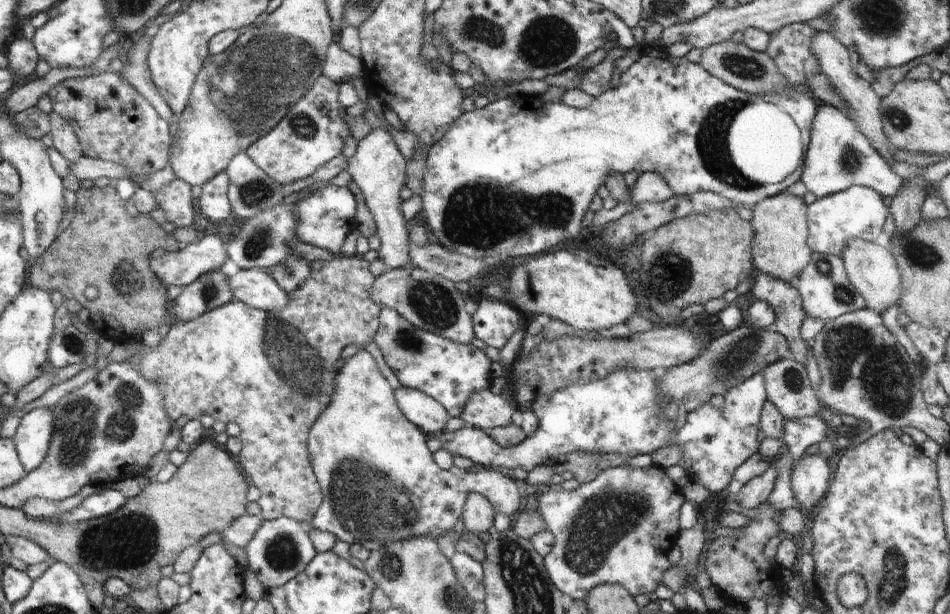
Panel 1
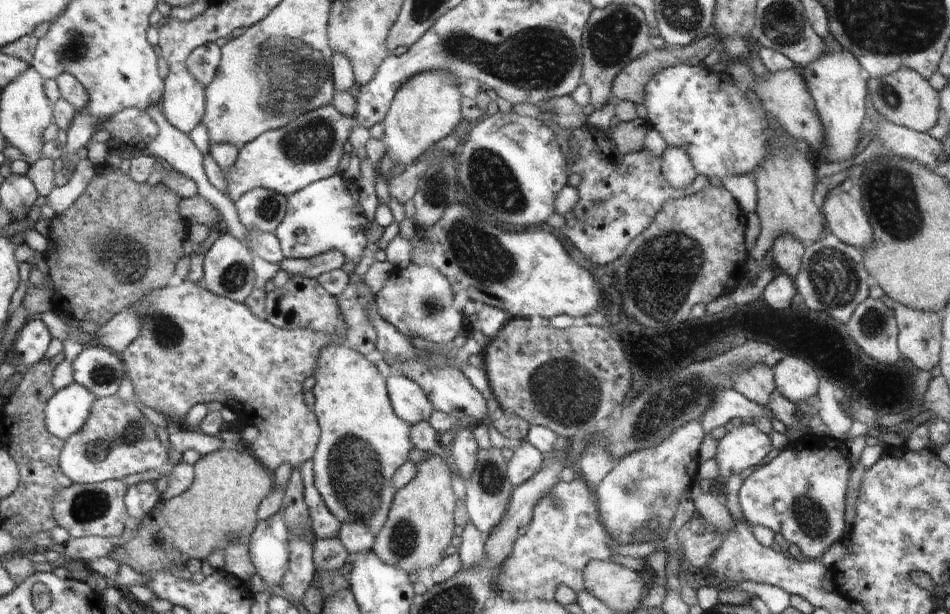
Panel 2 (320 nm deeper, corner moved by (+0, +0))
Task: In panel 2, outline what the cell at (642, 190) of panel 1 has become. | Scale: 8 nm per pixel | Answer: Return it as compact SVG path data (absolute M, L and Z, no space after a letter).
M666 148L660 158L660 172L666 180L666 184L674 190L688 188L697 178L692 158L684 148Z

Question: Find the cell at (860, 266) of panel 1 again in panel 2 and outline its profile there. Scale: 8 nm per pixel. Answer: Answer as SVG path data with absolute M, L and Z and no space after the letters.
M839 186L828 190L822 214L828 232L840 242L846 242L861 251L872 246L874 232L861 204L847 192L842 192Z

